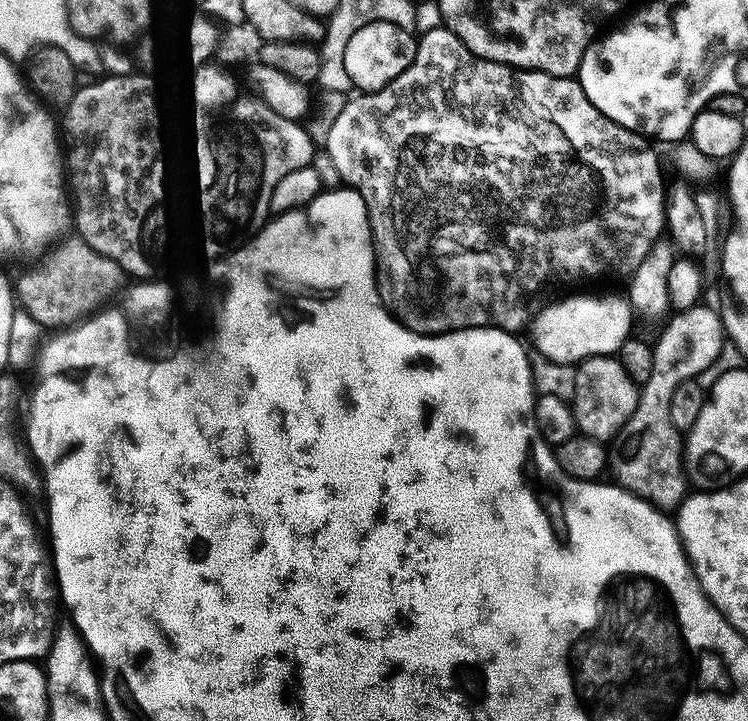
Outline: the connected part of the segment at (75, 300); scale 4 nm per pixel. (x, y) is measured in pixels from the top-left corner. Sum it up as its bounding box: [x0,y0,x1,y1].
[14,235,121,326]

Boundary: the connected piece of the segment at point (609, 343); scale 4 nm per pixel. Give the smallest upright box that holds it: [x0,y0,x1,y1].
[530,296,634,365]

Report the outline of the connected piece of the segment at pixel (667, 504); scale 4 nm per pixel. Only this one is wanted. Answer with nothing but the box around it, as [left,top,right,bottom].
[610,307,726,514]

